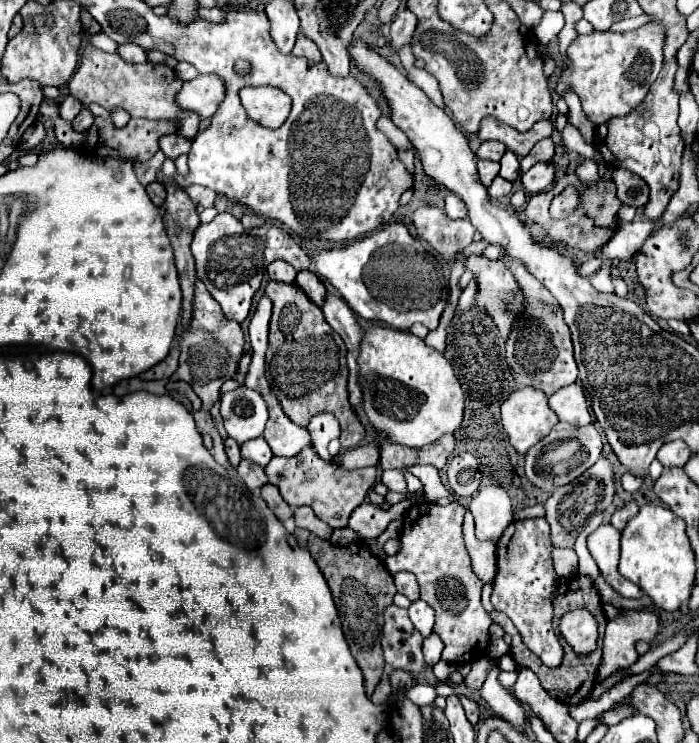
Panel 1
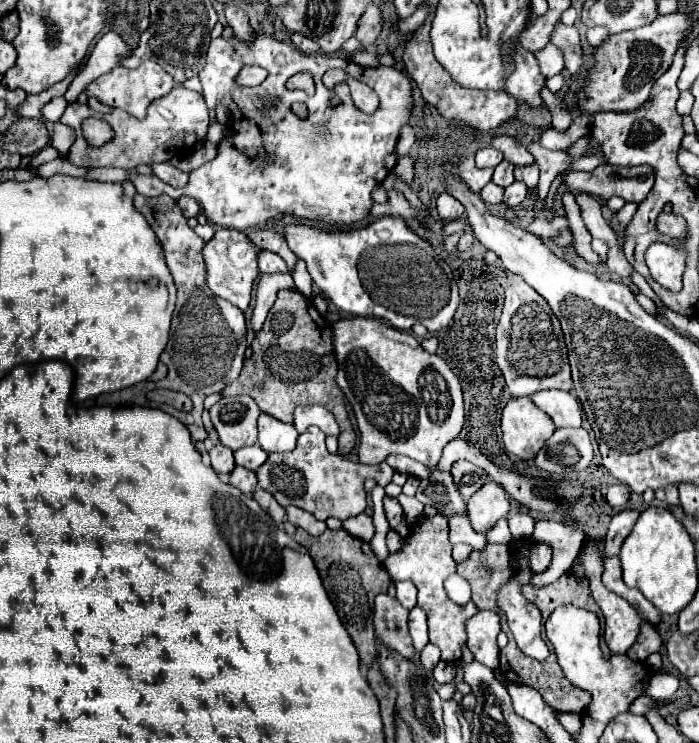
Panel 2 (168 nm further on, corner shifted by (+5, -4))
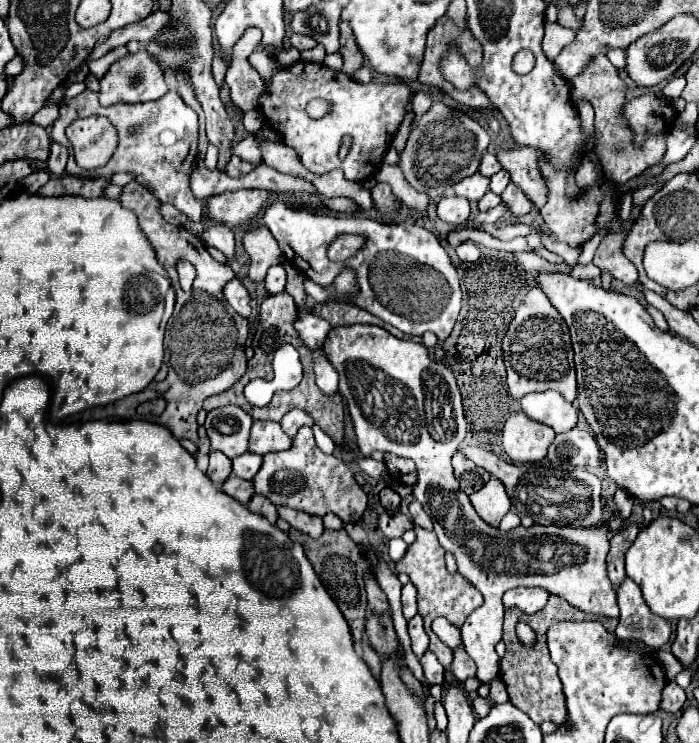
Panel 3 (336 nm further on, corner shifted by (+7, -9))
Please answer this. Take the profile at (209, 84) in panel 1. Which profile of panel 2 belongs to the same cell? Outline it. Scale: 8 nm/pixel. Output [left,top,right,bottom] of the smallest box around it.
[60,86,210,170]

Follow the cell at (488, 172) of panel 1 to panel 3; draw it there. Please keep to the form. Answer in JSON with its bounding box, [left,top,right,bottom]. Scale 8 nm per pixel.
[452,173,490,201]

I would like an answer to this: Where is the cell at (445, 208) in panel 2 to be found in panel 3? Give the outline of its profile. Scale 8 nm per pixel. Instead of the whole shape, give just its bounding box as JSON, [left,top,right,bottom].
[438,197,470,225]

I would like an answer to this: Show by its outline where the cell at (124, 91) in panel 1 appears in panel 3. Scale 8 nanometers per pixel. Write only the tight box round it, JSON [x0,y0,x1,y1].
[100,51,168,105]

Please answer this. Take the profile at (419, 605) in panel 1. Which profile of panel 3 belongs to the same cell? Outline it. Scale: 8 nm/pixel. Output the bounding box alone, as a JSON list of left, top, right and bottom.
[408,615,428,659]

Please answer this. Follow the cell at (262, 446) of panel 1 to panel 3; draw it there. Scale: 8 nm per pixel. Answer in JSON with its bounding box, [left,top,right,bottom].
[232,453,262,481]

